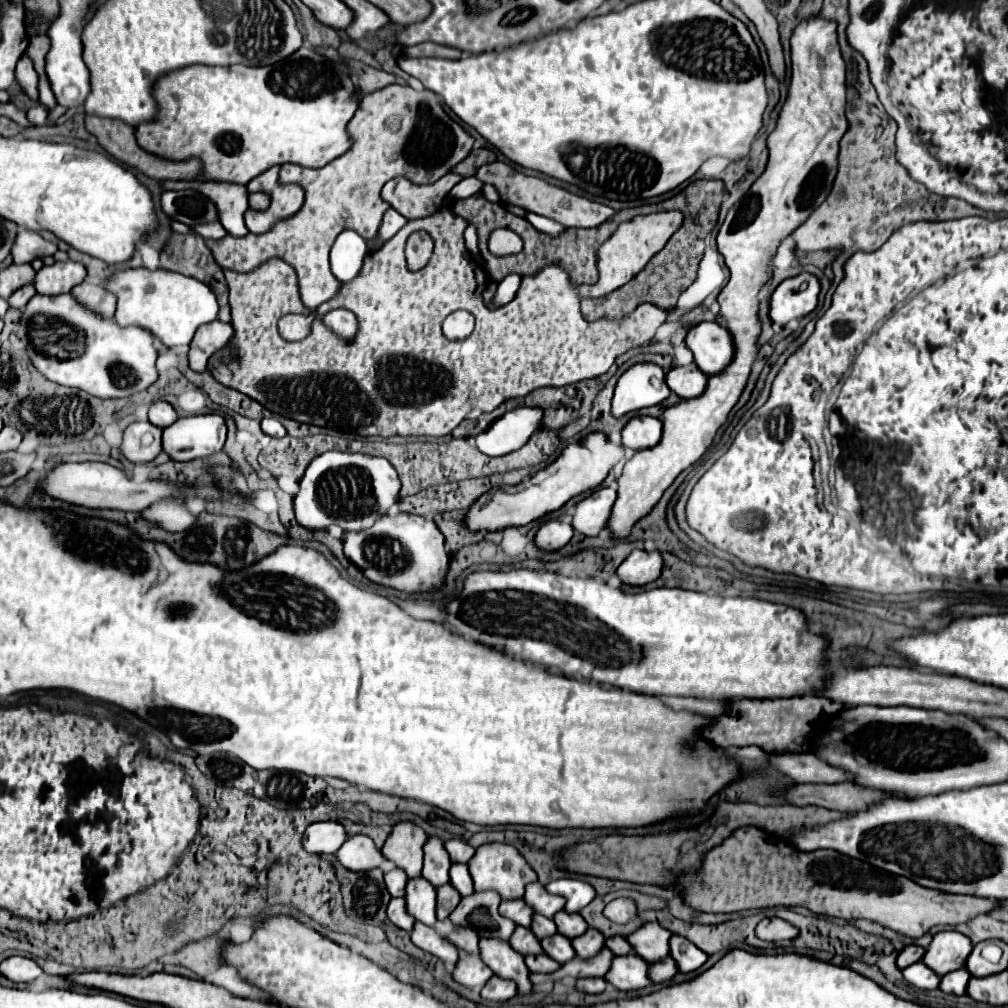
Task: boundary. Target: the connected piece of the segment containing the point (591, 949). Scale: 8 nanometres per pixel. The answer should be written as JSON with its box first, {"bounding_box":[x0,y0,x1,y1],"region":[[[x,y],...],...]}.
{"bounding_box":[572,927,604,959],"region":[[[588,927],[588,933],[572,939],[572,947],[578,957],[584,957],[584,959],[594,957],[604,947],[604,935],[598,929]]]}

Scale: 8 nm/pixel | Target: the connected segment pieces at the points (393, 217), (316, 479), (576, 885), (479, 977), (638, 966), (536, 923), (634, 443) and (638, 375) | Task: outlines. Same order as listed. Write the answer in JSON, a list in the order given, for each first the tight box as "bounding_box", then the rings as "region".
[{"bounding_box":[378,209,406,243],"region":[[[388,209],[384,213],[384,221],[380,225],[380,231],[378,231],[378,241],[380,243],[386,243],[390,237],[394,237],[404,225],[406,225],[406,217],[402,217],[396,209]]]},{"bounding_box":[294,451,398,531],"region":[[[342,451],[322,453],[308,465],[300,481],[300,493],[294,499],[296,521],[310,531],[328,529],[330,525],[340,525],[344,531],[364,531],[398,501],[398,485],[398,473],[384,457]]]},{"bounding_box":[546,879,596,913],"region":[[[556,879],[556,881],[548,883],[546,889],[554,895],[566,897],[564,909],[568,913],[578,913],[580,909],[584,909],[596,897],[594,887],[586,881],[580,881],[580,879]]]},{"bounding_box":[452,953,494,987],"region":[[[460,953],[460,959],[452,971],[454,981],[458,981],[464,987],[482,987],[492,975],[494,975],[492,969],[484,965],[480,955],[468,955],[468,953]]]},{"bounding_box":[604,953,650,991],"region":[[[628,953],[624,957],[614,957],[604,979],[610,985],[614,985],[616,989],[622,989],[622,991],[648,987],[650,985],[648,963],[634,953]]]},{"bounding_box":[530,913,558,939],"region":[[[534,913],[534,915],[532,915],[532,925],[530,925],[530,929],[532,929],[532,933],[534,933],[538,939],[552,937],[552,935],[558,933],[554,921],[548,919],[548,917],[544,917],[544,915],[540,915],[540,913]]]},{"bounding_box":[622,417,662,451],"region":[[[632,417],[622,429],[622,445],[634,451],[654,447],[662,437],[662,423],[656,417]]]},{"bounding_box":[612,363,670,417],"region":[[[636,363],[628,367],[616,383],[612,415],[622,417],[624,413],[658,405],[668,395],[670,389],[664,381],[664,371],[654,363]]]}]

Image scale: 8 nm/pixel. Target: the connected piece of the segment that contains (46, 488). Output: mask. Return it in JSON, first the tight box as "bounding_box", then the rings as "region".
{"bounding_box":[38,463,186,511],"region":[[[64,463],[54,469],[50,469],[38,483],[44,495],[50,495],[54,499],[60,499],[70,505],[88,507],[88,509],[118,509],[118,511],[140,511],[148,507],[150,503],[172,497],[172,495],[186,495],[184,491],[176,489],[174,485],[160,483],[160,481],[146,481],[146,483],[134,483],[130,481],[124,471],[108,465],[108,463]]]}

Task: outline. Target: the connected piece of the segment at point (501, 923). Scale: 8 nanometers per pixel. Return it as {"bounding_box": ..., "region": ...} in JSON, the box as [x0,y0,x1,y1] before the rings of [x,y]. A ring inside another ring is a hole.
{"bounding_box":[450,891,516,941],"region":[[[474,891],[462,897],[460,905],[450,913],[454,925],[474,927],[480,937],[498,937],[508,941],[516,925],[498,913],[500,895],[496,891]],[[488,899],[488,901],[484,901]]]}

